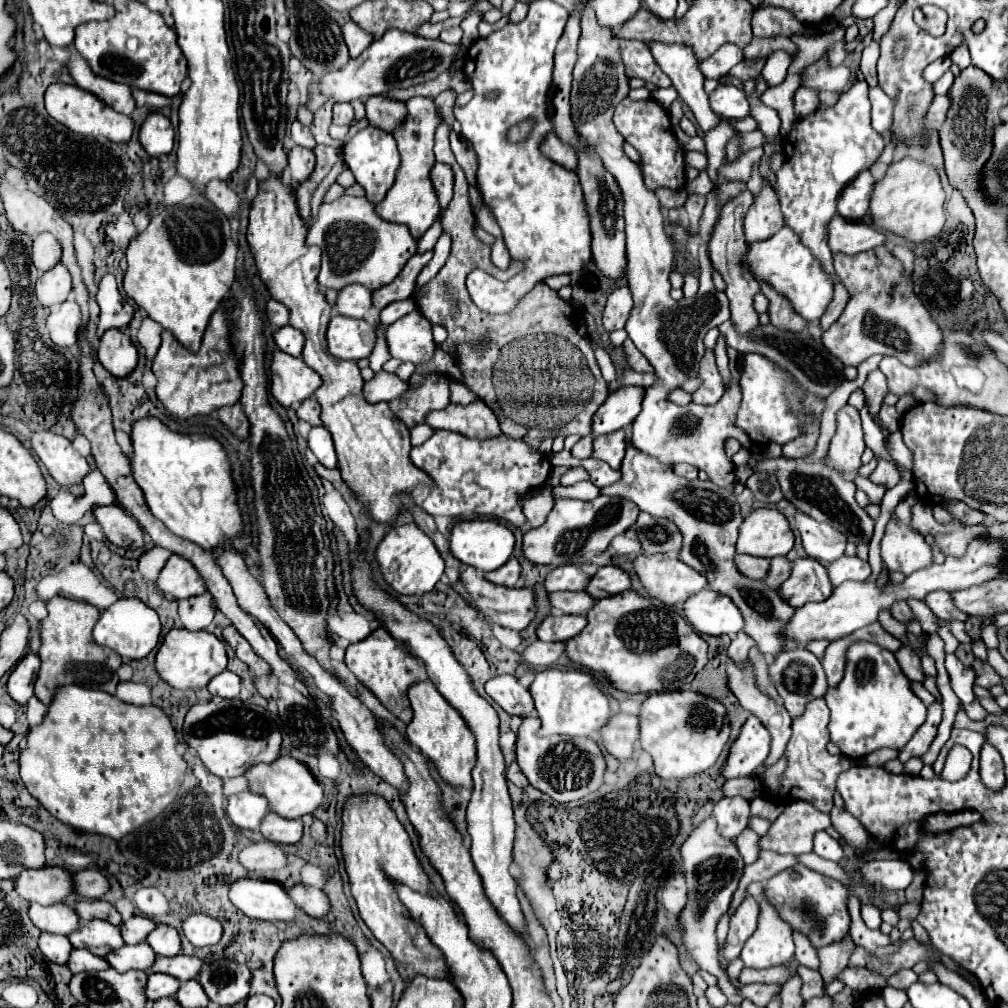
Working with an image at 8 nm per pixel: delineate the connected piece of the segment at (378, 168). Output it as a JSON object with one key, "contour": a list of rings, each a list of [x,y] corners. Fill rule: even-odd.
{"contour":[[[368,126],[368,128],[360,130],[342,148],[342,158],[344,158],[346,166],[350,168],[350,172],[354,174],[356,182],[360,186],[364,186],[366,198],[372,204],[380,202],[386,196],[386,192],[392,188],[392,184],[396,180],[396,172],[400,168],[400,154],[398,154],[398,148],[396,148],[396,140],[392,138],[392,134],[386,134],[384,130],[378,130],[374,126]]]}

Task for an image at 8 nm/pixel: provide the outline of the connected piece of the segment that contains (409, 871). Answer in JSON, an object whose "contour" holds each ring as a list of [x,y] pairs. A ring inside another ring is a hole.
{"contour":[[[368,796],[348,800],[342,814],[342,854],[358,912],[376,936],[376,940],[380,940],[388,948],[398,964],[412,964],[414,976],[424,974],[430,978],[452,980],[442,952],[436,944],[432,944],[420,922],[412,920],[410,912],[396,894],[398,884],[418,890],[420,894],[430,894],[432,882],[414,854],[410,836],[406,834],[404,826],[398,822],[396,814],[390,810],[384,798]]]}

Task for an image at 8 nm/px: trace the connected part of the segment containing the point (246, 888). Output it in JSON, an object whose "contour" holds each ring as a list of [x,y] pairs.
{"contour":[[[236,880],[230,884],[230,900],[246,916],[256,920],[290,922],[296,918],[298,906],[290,900],[288,892],[268,880]]]}

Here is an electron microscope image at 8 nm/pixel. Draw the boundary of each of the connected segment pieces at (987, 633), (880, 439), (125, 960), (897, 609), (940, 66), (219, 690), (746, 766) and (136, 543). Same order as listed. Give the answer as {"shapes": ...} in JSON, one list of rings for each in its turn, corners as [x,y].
{"shapes":[[[[988,616],[988,624],[982,630],[982,640],[988,650],[998,650],[998,628],[994,624],[994,618]]],[[[862,408],[862,410],[860,410],[860,416],[866,446],[868,446],[868,448],[872,448],[872,452],[874,452],[876,456],[886,458],[886,460],[890,460],[890,462],[892,462],[892,458],[888,456],[888,452],[886,452],[886,448],[884,448],[884,436],[882,436],[880,428],[876,428],[876,424],[872,422],[868,409]]],[[[140,942],[134,946],[124,944],[122,948],[106,954],[106,962],[120,972],[124,972],[124,970],[148,970],[148,966],[152,966],[154,958],[156,958],[156,954],[148,942]]],[[[896,602],[896,606],[892,606],[892,616],[898,620],[898,622],[902,622],[902,624],[908,624],[908,622],[912,622],[914,620],[914,612],[910,610],[910,606],[906,604],[906,602]]],[[[942,58],[942,60],[936,60],[936,62],[932,62],[926,70],[924,70],[924,78],[930,82],[930,84],[934,84],[948,68],[950,68],[950,58]]],[[[226,670],[224,674],[218,674],[216,678],[212,678],[212,682],[208,682],[208,690],[212,696],[236,698],[240,692],[240,676]]],[[[750,716],[730,748],[730,756],[722,774],[726,778],[750,776],[760,764],[766,762],[770,754],[770,740],[772,738],[766,726],[756,716]]],[[[118,504],[96,506],[94,518],[114,546],[130,546],[130,548],[144,546],[144,530],[122,506]]]]}

